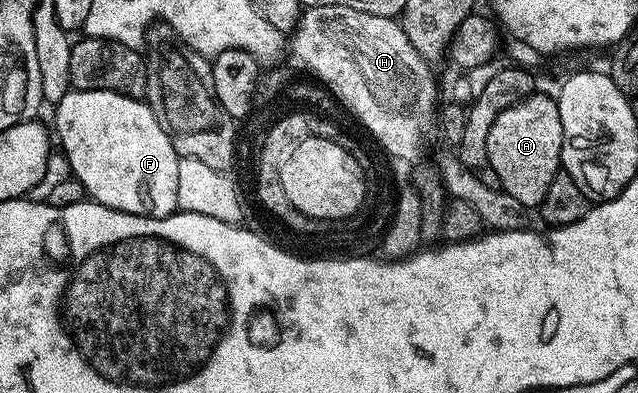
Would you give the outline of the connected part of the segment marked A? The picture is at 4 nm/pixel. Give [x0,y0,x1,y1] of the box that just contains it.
[488,93,562,209]

